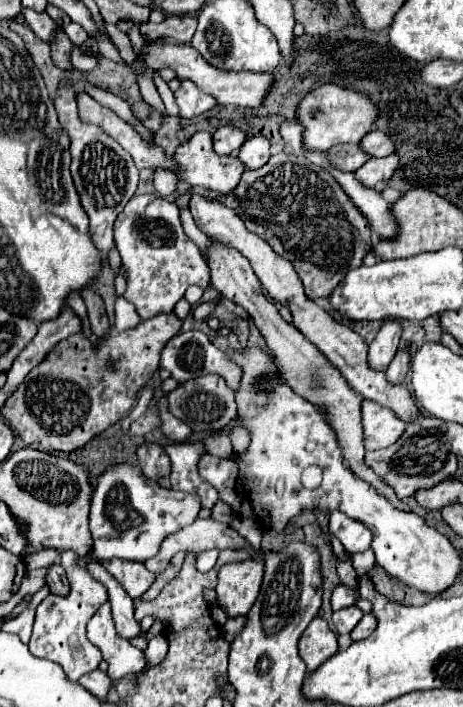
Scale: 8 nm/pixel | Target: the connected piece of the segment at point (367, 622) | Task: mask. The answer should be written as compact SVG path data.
M367 613L367 615L365 615L365 617L363 617L359 623L357 623L355 631L351 633L351 639L353 639L353 641L367 639L367 637L373 633L375 625L377 625L377 619L375 619L375 615L373 615L373 613Z

